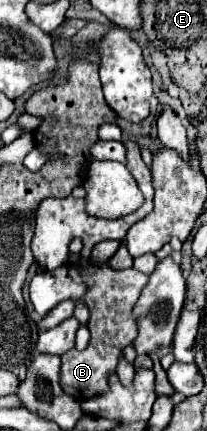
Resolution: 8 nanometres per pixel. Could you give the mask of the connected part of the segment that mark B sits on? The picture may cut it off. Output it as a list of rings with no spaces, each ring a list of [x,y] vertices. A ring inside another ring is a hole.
[[[95,261],[83,265],[83,275],[85,281],[89,283],[89,291],[85,293],[83,299],[91,311],[91,319],[87,325],[91,331],[91,341],[83,351],[71,349],[61,355],[61,387],[67,395],[75,399],[89,399],[109,389],[109,377],[117,369],[121,351],[137,335],[137,323],[135,317],[131,315],[131,309],[137,303],[141,289],[149,281],[149,275],[137,271],[135,267],[117,271],[111,269],[107,263],[95,263]]]

